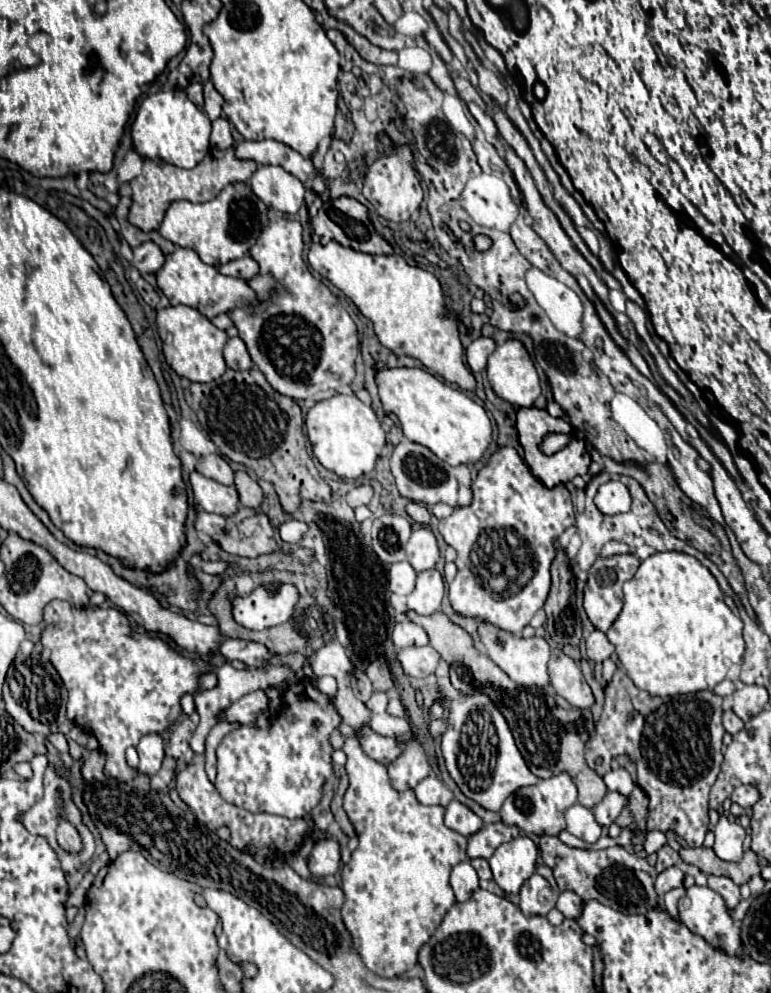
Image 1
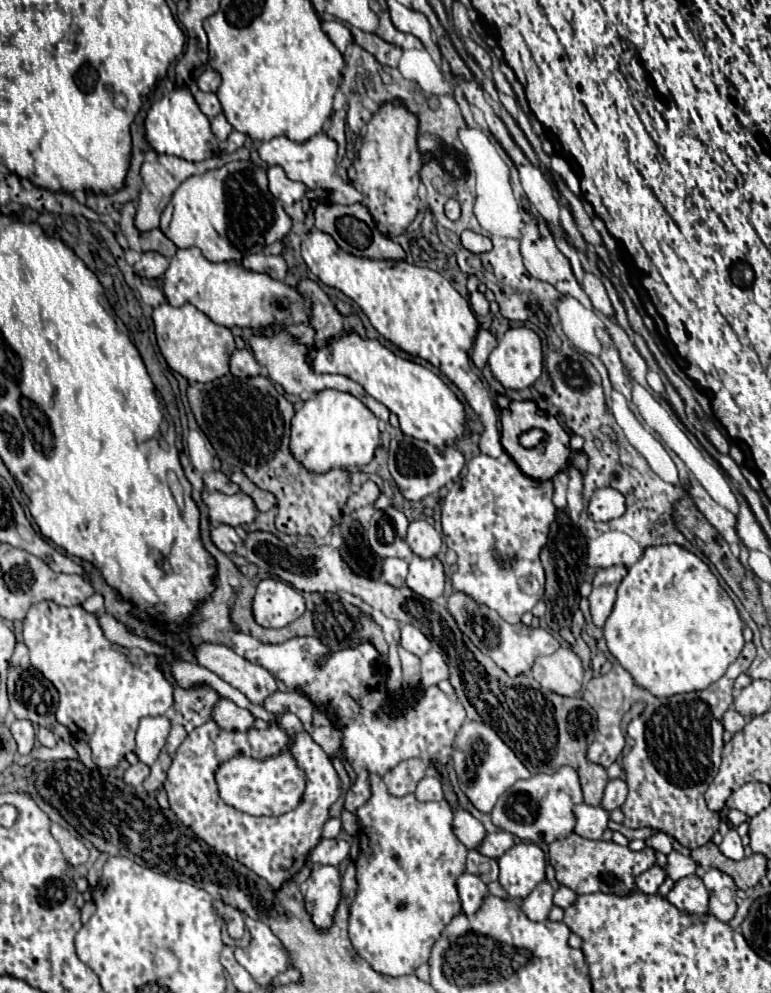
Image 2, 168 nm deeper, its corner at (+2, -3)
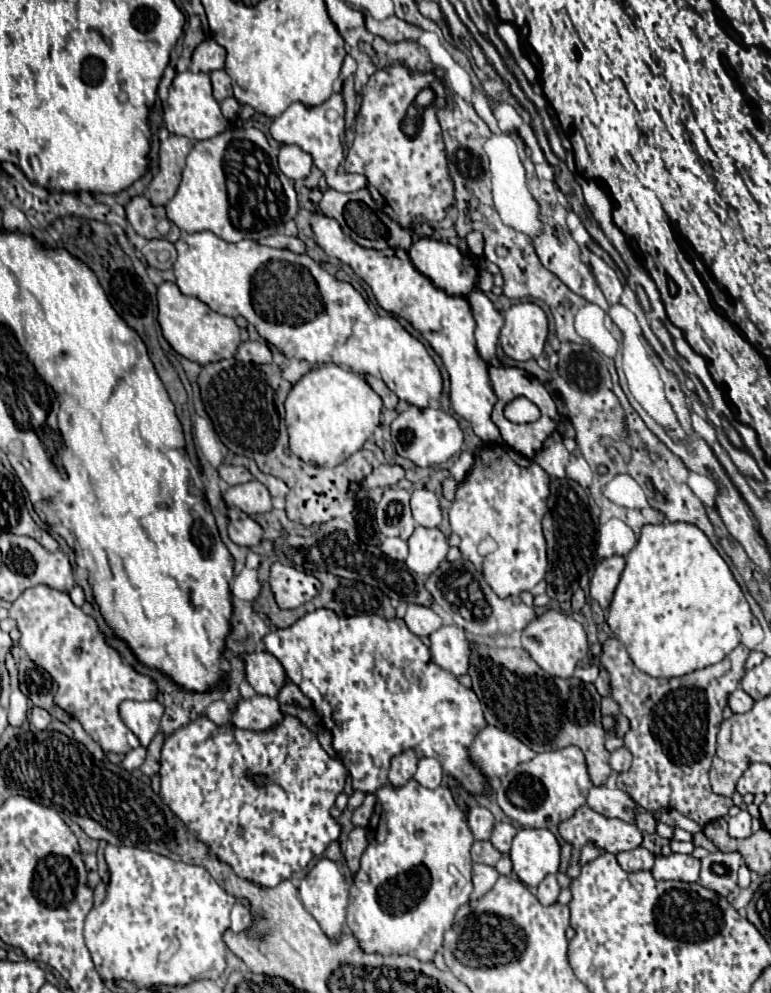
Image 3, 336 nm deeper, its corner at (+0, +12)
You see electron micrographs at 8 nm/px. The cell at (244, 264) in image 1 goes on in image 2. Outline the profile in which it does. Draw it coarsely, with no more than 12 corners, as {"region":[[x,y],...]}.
{"region":[[246,255],[240,265],[266,273],[276,281],[286,277],[280,255]]}

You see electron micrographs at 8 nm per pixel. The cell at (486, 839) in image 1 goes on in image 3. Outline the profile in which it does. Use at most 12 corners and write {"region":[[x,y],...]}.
{"region":[[498,822],[490,842],[502,854],[510,852],[514,824]]}

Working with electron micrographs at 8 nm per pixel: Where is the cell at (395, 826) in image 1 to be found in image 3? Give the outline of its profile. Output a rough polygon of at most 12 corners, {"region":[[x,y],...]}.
{"region":[[382,786],[346,924],[426,962],[470,898],[446,786]]}

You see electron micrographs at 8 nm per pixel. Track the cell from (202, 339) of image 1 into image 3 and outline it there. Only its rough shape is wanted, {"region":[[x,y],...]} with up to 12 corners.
{"region":[[158,286],[158,322],[168,344],[200,366],[232,358],[240,328]]}

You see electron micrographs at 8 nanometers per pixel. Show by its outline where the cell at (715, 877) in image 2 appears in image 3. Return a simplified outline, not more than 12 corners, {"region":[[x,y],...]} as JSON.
{"region":[[738,852],[704,856],[700,884],[728,896],[744,862]]}

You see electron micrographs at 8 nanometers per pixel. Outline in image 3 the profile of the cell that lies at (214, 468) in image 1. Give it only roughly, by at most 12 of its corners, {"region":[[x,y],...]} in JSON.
{"region":[[222,464],[220,478],[228,486],[250,482],[254,476],[244,466]]}

